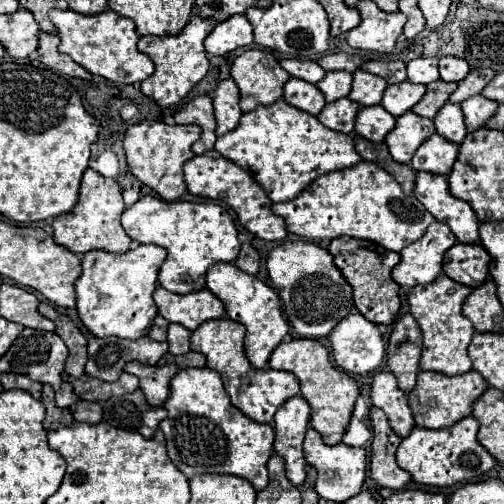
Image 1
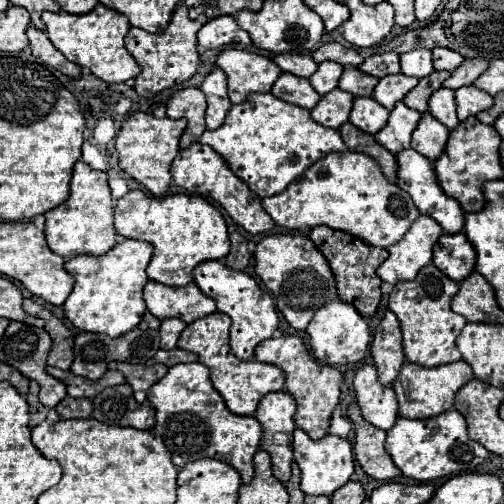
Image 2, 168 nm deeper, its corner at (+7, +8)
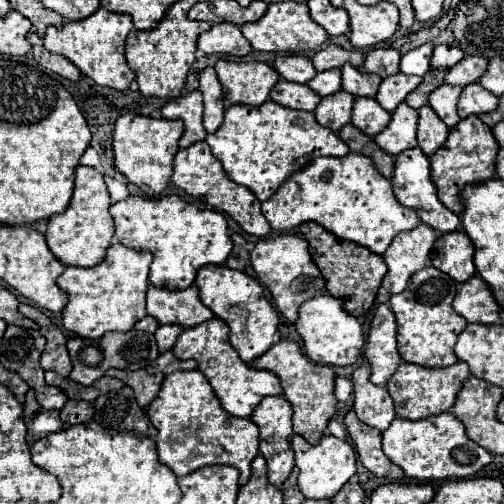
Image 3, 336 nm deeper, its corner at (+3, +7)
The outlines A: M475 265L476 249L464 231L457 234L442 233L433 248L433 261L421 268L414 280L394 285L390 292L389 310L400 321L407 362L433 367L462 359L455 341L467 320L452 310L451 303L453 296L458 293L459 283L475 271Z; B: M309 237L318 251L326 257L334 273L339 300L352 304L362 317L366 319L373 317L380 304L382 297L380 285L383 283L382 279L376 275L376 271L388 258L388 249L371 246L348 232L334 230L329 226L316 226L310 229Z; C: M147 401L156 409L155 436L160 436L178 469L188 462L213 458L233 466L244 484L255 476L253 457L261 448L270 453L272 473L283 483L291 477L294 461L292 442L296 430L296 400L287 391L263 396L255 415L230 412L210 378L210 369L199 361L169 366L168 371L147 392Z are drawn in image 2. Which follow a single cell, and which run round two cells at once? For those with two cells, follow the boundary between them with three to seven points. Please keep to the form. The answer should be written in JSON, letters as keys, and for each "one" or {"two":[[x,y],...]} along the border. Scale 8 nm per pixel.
{"A":{"two":[[431,262],[445,274],[458,283]]},"B":"one","C":{"two":[[255,415],[254,417],[262,429],[259,441],[260,447]]}}

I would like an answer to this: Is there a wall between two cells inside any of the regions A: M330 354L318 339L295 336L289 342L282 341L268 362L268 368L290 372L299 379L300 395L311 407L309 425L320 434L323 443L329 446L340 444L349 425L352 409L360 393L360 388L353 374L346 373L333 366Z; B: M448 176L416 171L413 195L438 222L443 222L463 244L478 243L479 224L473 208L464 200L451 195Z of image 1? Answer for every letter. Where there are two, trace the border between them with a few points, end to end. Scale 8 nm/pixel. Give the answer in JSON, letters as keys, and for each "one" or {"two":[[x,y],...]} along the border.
{"A":"one","B":"one"}

